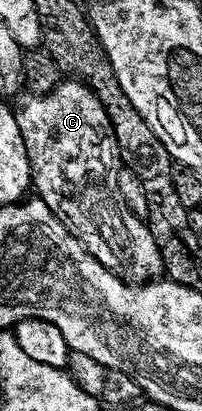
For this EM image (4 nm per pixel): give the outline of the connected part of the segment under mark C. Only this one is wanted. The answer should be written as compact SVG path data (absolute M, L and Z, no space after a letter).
M65 78L49 92L32 97L22 108L16 109L19 130L23 134L23 146L27 146L29 174L36 195L67 226L67 230L96 258L108 272L114 272L120 280L131 284L144 284L160 277L161 252L159 241L149 232L149 225L125 205L121 188L117 185L119 157L115 134L107 118L107 110L95 98L88 84Z

